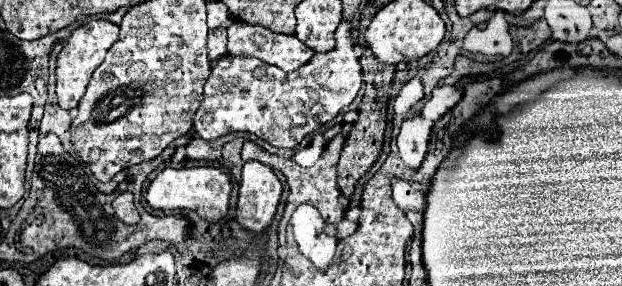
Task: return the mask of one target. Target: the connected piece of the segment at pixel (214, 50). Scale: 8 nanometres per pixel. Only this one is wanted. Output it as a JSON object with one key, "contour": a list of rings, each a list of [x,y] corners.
{"contour":[[[217,27],[217,29],[209,29],[209,37],[207,37],[207,57],[211,61],[223,57],[227,53],[227,29]]]}

